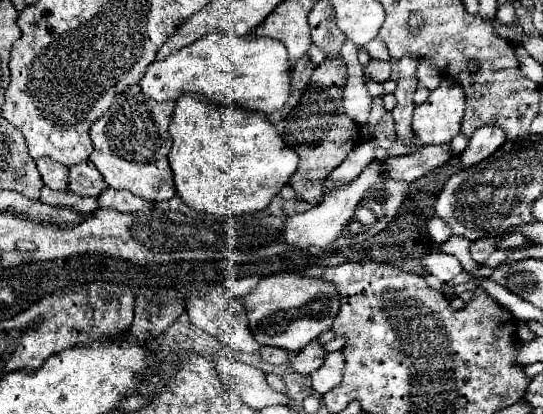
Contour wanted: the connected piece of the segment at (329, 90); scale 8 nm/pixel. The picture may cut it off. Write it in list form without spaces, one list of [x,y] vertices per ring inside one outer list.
[[[342,57],[326,59],[322,65],[316,67],[310,85],[304,91],[304,103],[300,97],[292,113],[276,125],[276,131],[286,141],[286,145],[290,145],[300,155],[300,167],[290,179],[290,185],[300,201],[320,203],[324,197],[322,187],[326,183],[328,173],[332,173],[360,141],[360,125],[352,121],[342,107],[344,85],[346,65]]]

